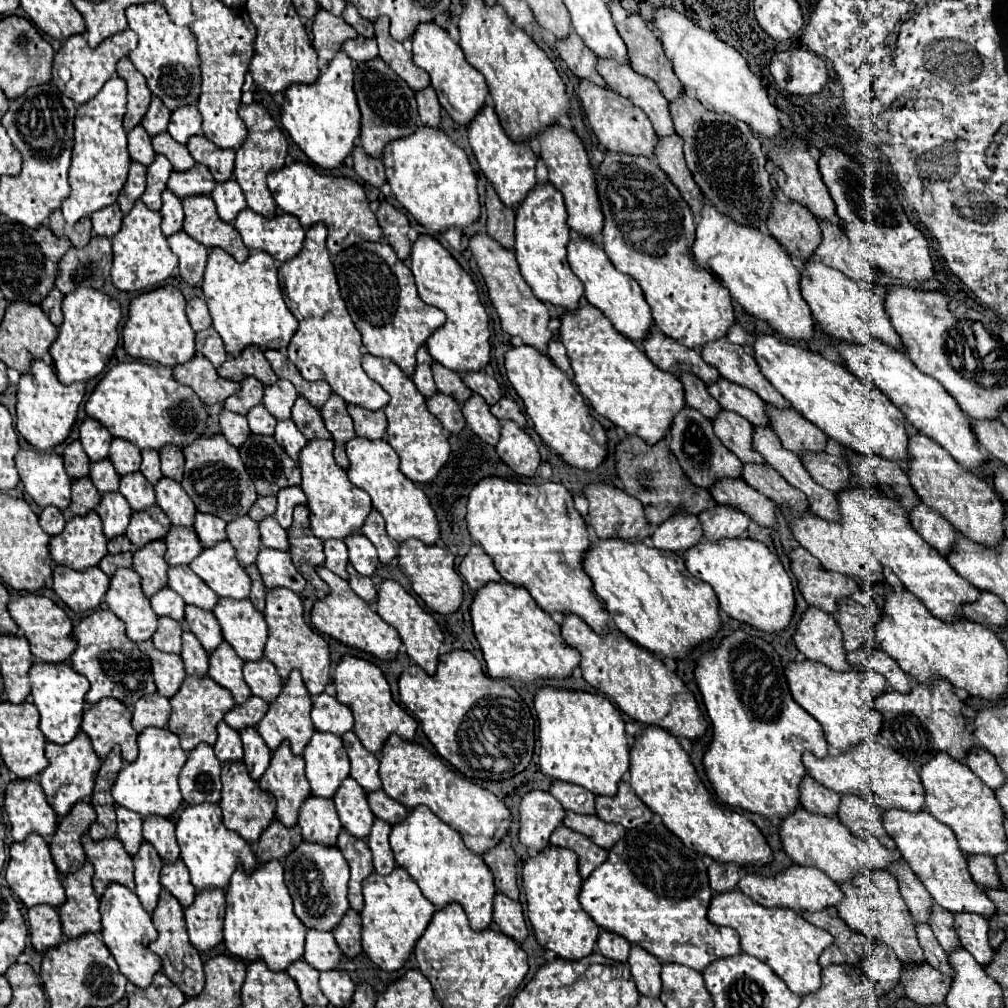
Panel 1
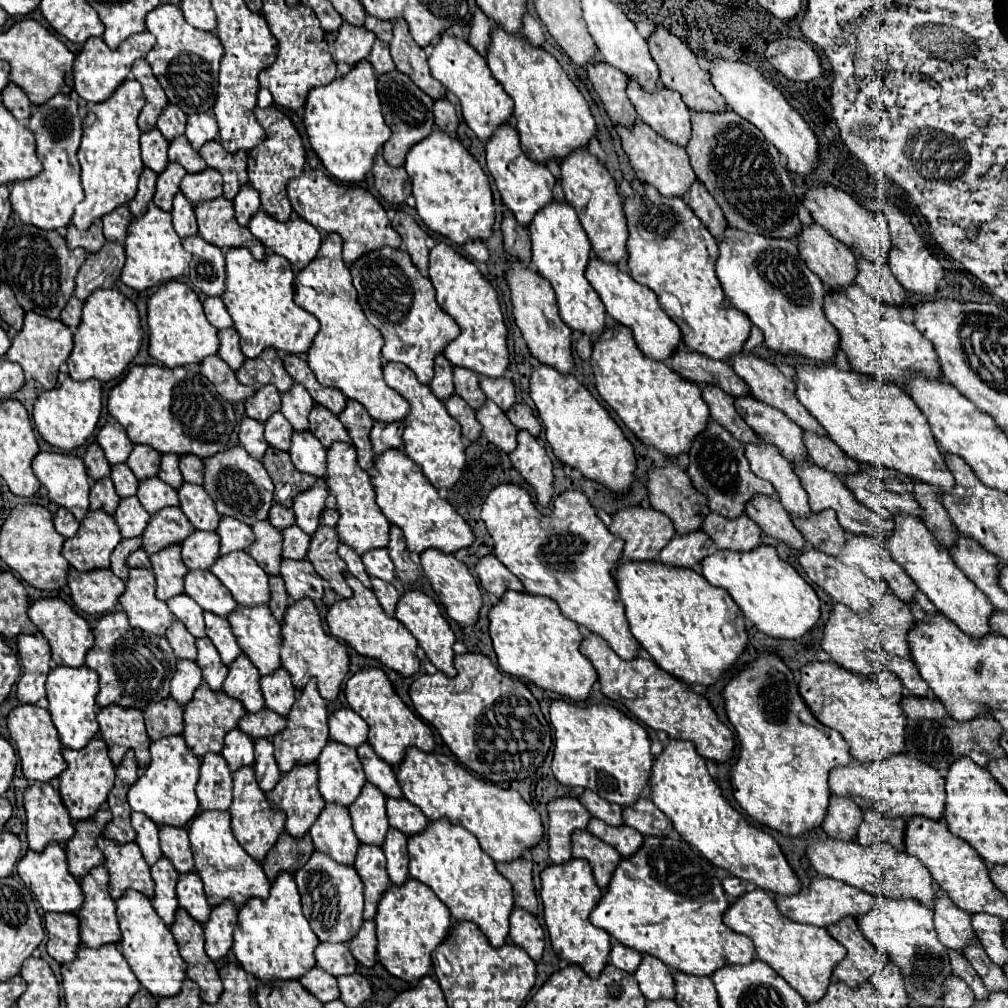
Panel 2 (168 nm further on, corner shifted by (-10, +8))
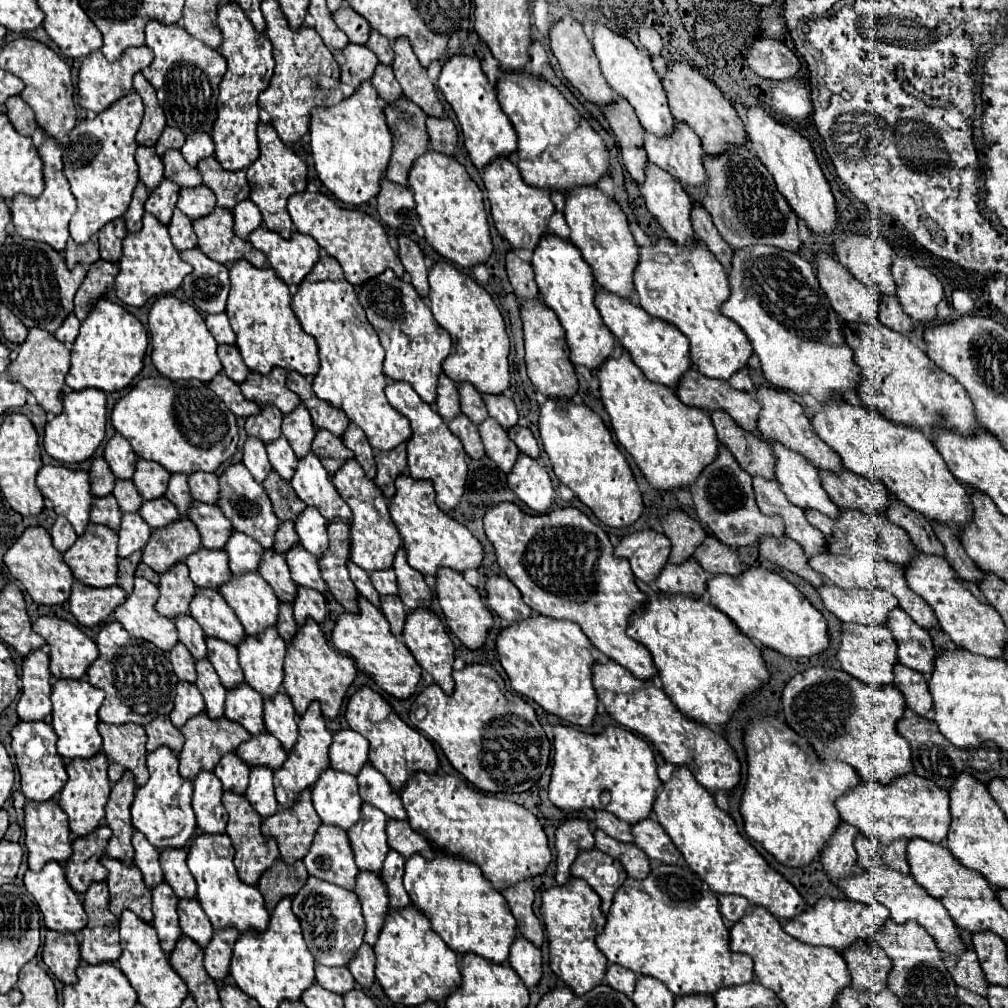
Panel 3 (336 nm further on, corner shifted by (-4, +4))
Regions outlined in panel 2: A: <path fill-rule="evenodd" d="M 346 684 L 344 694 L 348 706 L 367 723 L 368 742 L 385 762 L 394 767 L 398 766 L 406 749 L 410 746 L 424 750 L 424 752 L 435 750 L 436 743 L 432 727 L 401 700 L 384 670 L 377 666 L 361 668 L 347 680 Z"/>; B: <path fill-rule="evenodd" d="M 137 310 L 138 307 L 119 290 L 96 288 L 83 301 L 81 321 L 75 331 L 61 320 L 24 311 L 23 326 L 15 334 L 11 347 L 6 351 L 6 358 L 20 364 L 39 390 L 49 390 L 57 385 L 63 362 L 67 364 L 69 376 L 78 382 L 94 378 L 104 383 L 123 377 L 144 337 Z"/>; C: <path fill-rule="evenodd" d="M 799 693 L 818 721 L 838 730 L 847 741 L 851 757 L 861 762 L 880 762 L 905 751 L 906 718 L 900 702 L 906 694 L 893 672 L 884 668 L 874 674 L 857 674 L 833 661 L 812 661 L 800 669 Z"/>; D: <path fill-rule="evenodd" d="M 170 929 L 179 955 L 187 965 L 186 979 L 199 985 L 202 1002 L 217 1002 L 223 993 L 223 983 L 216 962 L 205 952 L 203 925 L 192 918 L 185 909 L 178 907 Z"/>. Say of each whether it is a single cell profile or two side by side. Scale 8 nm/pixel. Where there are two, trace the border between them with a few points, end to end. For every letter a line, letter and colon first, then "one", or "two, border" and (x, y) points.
A: one
B: two, border (74, 331), (72, 335), (72, 348), (66, 361)
C: one
D: one

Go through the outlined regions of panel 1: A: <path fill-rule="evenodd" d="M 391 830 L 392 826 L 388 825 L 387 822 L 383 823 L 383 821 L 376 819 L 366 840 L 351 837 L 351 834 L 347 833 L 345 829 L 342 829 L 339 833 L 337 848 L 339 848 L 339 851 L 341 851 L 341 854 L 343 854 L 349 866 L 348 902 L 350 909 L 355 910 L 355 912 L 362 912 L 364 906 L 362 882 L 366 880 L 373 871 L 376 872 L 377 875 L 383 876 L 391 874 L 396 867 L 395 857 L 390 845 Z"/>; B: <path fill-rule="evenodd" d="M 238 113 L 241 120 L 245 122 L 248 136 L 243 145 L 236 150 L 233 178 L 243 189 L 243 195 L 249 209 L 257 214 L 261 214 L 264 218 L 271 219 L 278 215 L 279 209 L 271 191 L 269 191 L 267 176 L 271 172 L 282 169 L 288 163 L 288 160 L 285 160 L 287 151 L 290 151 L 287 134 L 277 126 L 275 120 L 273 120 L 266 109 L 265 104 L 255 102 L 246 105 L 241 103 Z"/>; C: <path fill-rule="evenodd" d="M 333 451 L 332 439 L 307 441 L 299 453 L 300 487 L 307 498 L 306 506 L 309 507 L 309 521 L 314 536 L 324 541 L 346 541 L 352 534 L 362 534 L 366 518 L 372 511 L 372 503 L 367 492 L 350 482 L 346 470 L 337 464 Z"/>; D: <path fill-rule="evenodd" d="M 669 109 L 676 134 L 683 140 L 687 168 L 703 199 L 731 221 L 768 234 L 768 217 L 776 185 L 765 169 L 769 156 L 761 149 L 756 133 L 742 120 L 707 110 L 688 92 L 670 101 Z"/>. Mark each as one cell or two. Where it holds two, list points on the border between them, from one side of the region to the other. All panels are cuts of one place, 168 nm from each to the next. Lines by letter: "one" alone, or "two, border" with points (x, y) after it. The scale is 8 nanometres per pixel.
A: two, border (366, 840), (366, 844), (371, 852), (371, 863), (374, 870)
B: one
C: one
D: one

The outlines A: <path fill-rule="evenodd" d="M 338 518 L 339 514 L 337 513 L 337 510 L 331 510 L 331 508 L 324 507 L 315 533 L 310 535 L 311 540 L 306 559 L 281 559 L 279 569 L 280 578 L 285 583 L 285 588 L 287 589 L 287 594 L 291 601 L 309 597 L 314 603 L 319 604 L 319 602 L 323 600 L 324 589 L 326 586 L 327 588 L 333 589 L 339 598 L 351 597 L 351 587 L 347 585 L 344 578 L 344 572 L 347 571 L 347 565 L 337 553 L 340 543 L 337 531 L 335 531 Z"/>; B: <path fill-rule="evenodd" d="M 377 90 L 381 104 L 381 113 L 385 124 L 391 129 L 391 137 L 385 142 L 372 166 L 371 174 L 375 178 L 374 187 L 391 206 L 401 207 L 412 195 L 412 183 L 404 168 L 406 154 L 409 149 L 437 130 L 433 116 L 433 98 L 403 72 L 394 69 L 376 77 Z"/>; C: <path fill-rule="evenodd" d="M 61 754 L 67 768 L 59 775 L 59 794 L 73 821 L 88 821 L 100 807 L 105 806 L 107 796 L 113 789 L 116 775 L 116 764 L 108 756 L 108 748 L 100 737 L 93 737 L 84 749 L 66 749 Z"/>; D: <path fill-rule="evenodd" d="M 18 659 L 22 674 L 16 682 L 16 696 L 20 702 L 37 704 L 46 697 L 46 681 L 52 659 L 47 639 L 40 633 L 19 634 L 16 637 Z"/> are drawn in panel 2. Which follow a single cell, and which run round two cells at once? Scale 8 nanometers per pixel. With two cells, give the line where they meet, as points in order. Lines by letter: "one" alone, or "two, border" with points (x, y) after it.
A: two, border (305, 559), (313, 566), (325, 586)
B: two, border (381, 152), (384, 159), (391, 165), (403, 165)
C: one
D: one

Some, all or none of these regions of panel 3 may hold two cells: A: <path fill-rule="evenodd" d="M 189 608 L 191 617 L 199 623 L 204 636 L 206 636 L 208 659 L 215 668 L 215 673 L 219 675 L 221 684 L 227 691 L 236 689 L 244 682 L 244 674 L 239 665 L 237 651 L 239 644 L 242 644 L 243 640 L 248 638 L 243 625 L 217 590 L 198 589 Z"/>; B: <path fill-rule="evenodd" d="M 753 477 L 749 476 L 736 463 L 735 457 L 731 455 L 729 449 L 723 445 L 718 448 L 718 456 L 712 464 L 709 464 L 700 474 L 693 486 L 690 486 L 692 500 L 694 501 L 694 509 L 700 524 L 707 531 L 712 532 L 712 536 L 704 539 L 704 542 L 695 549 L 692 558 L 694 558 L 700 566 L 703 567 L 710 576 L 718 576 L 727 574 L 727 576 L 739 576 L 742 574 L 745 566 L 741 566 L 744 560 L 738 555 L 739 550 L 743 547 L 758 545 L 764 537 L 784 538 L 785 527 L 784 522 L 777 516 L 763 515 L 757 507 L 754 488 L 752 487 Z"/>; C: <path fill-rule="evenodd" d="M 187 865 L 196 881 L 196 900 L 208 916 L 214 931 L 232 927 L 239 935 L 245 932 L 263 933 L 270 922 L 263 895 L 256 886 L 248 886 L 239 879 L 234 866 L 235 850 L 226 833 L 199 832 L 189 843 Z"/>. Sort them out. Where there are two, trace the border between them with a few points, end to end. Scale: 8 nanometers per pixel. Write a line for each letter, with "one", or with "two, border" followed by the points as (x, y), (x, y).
A: two, border (206, 638), (215, 637), (222, 641), (227, 641), (236, 647)
B: two, border (712, 536), (716, 536), (727, 545), (738, 550)
C: one

